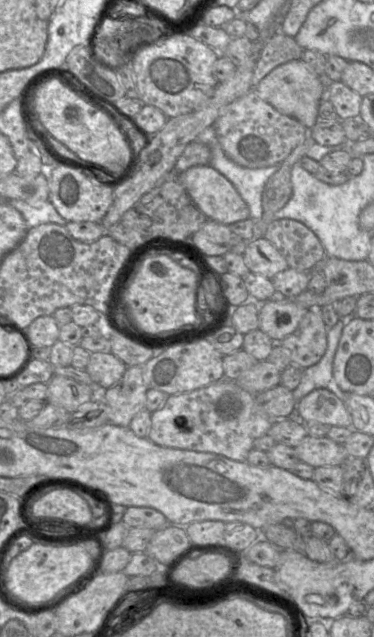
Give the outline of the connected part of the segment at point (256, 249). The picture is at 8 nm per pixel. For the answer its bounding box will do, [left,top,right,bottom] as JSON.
[243,238,289,279]

